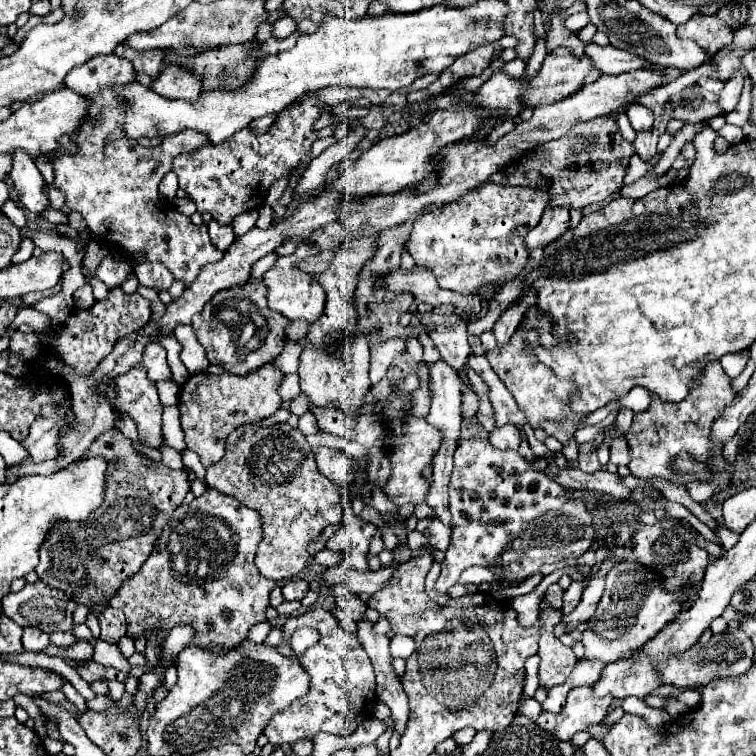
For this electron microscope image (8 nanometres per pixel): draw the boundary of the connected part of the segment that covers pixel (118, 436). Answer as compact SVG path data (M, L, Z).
M120 431L100 435L86 453L86 457L92 455L108 459L120 457L120 465L112 465L112 469L108 469L104 501L86 523L56 525L40 551L40 563L36 567L36 573L44 583L68 593L76 603L84 603L90 609L98 603L108 605L108 597L148 559L154 549L154 541L160 537L164 525L168 525L172 513L190 491L188 473L184 469L174 471L162 461L140 455L132 441Z

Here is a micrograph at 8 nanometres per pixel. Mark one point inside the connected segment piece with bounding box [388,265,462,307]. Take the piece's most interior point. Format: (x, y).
(419, 282)

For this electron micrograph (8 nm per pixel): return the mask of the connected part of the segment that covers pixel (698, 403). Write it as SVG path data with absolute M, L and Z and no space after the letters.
M720 363L708 365L704 369L700 381L690 389L688 397L680 403L668 403L662 401L656 393L650 395L652 403L646 411L634 415L634 423L626 435L626 441L632 451L632 461L628 463L632 475L640 479L662 479L670 481L674 485L686 485L692 481L700 481L698 475L688 473L688 471L678 471L672 469L672 461L682 453L690 453L698 463L706 465L710 469L710 483L716 481L724 471L732 477L736 471L736 465L730 463L724 457L724 445L716 445L712 441L712 423L724 413L724 409L734 401L736 391L732 389L732 379L724 373Z

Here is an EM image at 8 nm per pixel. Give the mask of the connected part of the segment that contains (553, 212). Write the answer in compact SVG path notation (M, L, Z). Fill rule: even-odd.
M546 209L540 223L524 237L528 253L532 253L536 247L546 247L554 243L558 237L566 233L568 225L570 225L568 209Z

